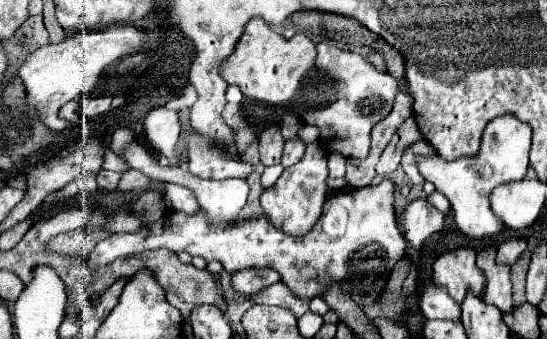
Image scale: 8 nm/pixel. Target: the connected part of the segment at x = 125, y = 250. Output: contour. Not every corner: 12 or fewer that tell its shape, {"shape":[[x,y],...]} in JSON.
{"shape":[[394,189],[332,195],[308,235],[168,213],[86,263],[150,249],[276,269],[304,299],[374,305],[406,239]]}

